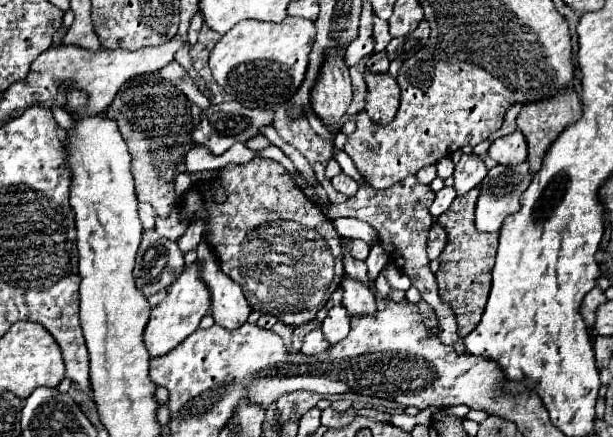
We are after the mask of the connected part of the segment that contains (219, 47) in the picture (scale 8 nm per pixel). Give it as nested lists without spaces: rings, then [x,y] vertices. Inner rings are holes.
[[[287,16],[279,24],[243,20],[233,26],[219,40],[219,44],[215,44],[209,58],[209,68],[215,82],[237,100],[259,104],[287,102],[293,98],[305,78],[313,38],[315,24],[307,18]]]

